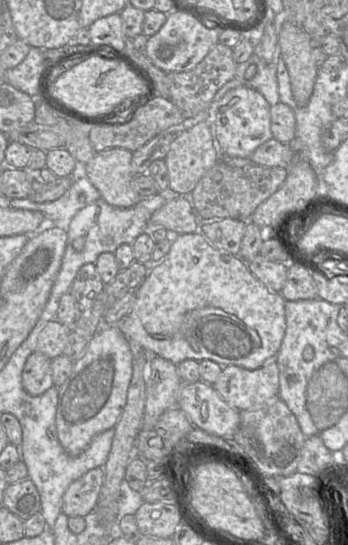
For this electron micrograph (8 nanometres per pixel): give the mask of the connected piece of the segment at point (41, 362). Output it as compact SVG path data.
M37 351L26 360L22 372L22 385L29 395L39 396L54 385L51 361L52 359Z

